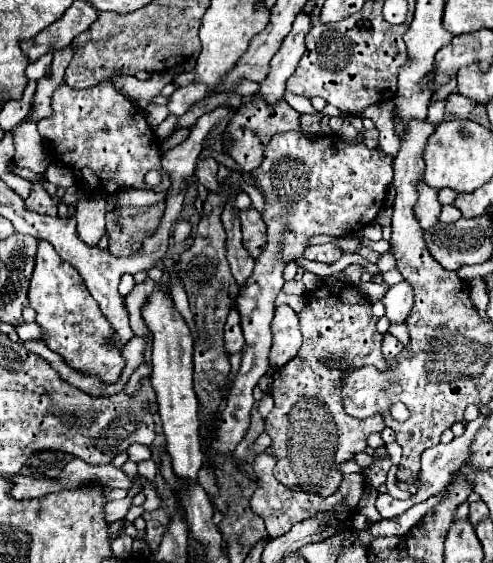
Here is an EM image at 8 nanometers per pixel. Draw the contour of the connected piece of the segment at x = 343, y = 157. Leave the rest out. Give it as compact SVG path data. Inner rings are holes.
M289 131L273 135L265 149L263 163L253 171L259 189L265 195L263 221L267 223L267 249L255 259L251 279L241 287L237 295L237 311L241 315L241 329L245 335L241 369L231 385L227 407L219 415L219 429L207 455L221 453L231 455L245 431L249 429L249 413L255 403L253 387L269 369L271 349L271 319L275 311L275 297L279 295L285 279L285 265L303 255L307 239L313 235L343 237L373 223L383 207L385 193L393 181L391 157L379 157L377 149L367 149L365 143L347 143L333 139L333 135L305 139L301 131Z

